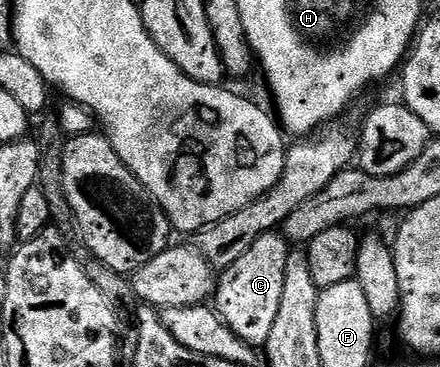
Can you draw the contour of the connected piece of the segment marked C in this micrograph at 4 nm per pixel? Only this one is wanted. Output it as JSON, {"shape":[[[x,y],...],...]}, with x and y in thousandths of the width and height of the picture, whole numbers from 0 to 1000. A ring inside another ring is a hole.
{"shape":[[[636,632],[589,640],[580,665],[523,733],[500,747],[480,812],[493,853],[566,940],[598,946],[616,913],[625,858],[634,858],[634,823],[643,815],[643,749],[661,668]]]}

